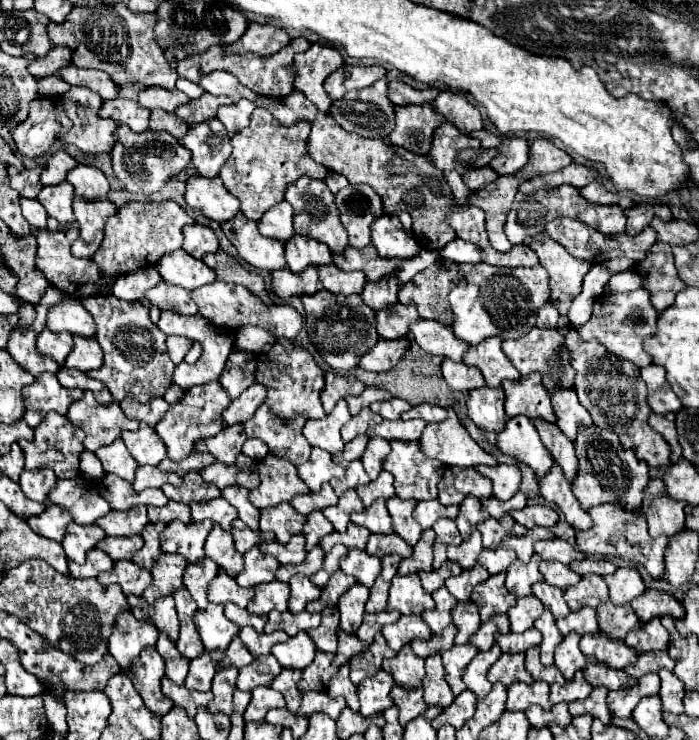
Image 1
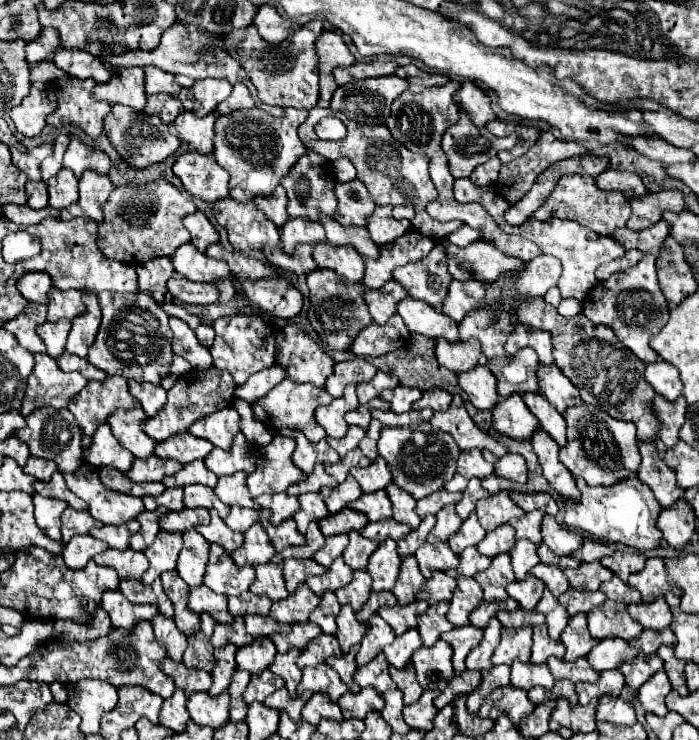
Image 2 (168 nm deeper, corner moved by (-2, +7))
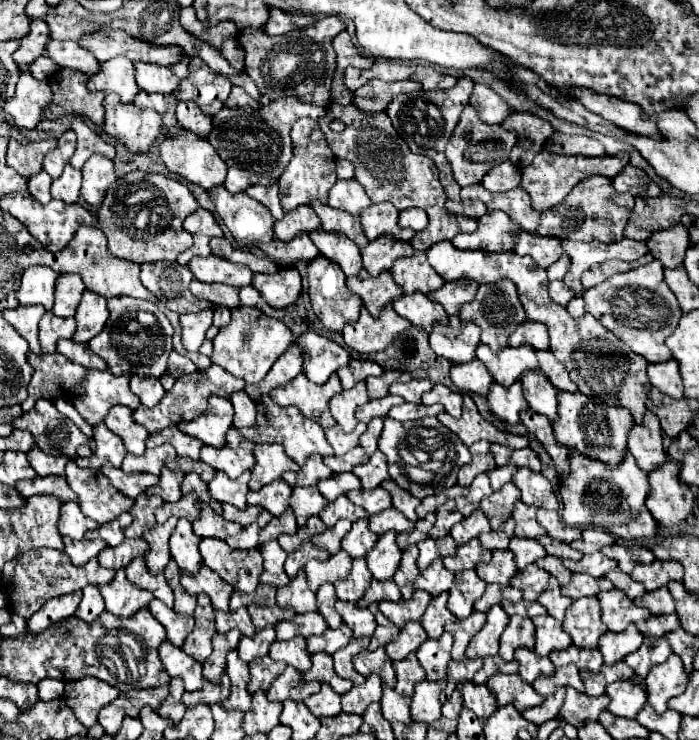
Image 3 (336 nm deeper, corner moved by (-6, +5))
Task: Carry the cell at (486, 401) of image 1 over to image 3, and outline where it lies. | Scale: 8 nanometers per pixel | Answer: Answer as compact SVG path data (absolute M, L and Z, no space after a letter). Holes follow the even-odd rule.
M477 358L473 362L451 364L451 380L459 390L469 390L477 394L487 394L493 378L489 370Z

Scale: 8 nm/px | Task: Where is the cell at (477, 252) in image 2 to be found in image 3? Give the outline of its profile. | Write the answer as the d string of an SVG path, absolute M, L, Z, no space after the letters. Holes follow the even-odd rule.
M441 242L431 246L431 250L427 250L427 256L435 272L447 282L469 278L479 284L491 284L491 282L499 282L499 278L503 276L511 278L517 286L527 318L535 322L543 322L547 326L551 338L551 352L567 368L579 392L587 396L595 396L611 406L625 406L635 422L643 422L643 414L647 410L645 408L647 390L651 388L651 382L645 372L647 360L635 354L633 350L623 348L623 342L619 342L619 338L615 338L607 328L603 328L591 314L583 314L581 318L571 318L565 306L555 304L549 298L549 280L545 270L535 266L535 262L531 262L529 256L519 256L513 252L491 254L483 250L457 250L451 242Z

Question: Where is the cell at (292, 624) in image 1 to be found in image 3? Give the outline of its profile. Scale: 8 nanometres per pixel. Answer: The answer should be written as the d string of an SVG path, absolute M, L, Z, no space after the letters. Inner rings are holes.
M299 570L299 574L289 584L285 584L277 590L277 604L281 608L293 606L297 614L307 614L307 612L317 610L315 592L311 592L307 586L305 570Z

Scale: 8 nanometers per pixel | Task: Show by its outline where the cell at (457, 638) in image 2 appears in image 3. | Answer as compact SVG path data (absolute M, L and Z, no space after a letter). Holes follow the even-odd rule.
M473 610L473 614L465 620L457 620L455 624L447 624L445 630L449 630L455 636L455 644L453 644L453 658L463 658L465 650L467 650L467 642L471 640L471 636L475 636L485 622L485 614Z

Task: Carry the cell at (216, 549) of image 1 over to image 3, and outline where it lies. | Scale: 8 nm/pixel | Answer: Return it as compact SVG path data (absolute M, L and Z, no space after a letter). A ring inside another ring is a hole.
M201 504L201 516L193 522L193 532L201 538L227 538L241 530L239 524L227 522L223 516L215 514L207 504Z

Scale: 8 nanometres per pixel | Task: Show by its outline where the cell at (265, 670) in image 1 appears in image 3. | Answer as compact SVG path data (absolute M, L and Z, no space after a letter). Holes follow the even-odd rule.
M265 626L263 630L255 632L253 636L241 636L241 642L237 646L239 658L245 662L251 662L253 658L261 658L269 652L269 646L275 642L275 628Z

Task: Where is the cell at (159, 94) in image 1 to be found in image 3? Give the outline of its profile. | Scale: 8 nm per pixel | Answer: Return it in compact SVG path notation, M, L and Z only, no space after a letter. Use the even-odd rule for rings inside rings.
M135 64L135 82L145 92L161 92L161 94L173 94L179 86L179 78L171 72L167 66L155 66L155 64Z

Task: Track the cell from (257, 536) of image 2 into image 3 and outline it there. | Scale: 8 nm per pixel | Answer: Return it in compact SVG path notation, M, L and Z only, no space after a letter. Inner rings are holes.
M261 510L259 518L257 518L253 524L245 526L239 534L225 538L225 542L227 542L231 548L235 548L235 550L249 550L249 548L257 548L257 546L259 546L259 530L261 530L269 520L271 520L271 516L273 516L271 512Z

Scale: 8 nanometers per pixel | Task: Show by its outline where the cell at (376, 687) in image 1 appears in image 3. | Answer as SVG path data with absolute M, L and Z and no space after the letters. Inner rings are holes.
M379 646L379 648L373 650L373 652L363 650L361 654L355 656L353 664L355 664L355 670L357 670L359 674L363 674L363 676L369 676L371 672L377 672L377 674L383 678L385 684L395 686L395 682L397 682L395 670L393 670L393 666L391 666L391 658L387 656L387 652L385 652L383 646Z

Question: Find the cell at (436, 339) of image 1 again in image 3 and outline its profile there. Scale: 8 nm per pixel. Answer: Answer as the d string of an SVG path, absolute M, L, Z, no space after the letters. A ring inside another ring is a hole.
M421 292L403 294L401 298L395 298L393 300L393 310L399 316L407 318L411 324L423 326L425 330L429 330L429 326L433 326L435 320L449 322L449 316L445 314L443 306L439 306L437 302L431 302L431 298L427 298Z

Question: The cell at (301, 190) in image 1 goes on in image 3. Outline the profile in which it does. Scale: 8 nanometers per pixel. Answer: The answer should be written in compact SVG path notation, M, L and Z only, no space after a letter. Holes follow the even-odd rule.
M299 118L291 128L291 140L293 140L293 158L279 178L279 198L283 210L295 210L301 204L309 204L313 198L327 202L327 192L337 182L335 156L327 146L325 134L321 132L317 120Z

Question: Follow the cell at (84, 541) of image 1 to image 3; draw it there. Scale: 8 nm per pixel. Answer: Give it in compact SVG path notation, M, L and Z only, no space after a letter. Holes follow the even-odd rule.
M63 502L61 504L61 514L59 514L59 522L57 522L57 528L59 528L61 536L81 540L87 530L95 530L97 526L99 526L97 522L83 516L77 502Z

